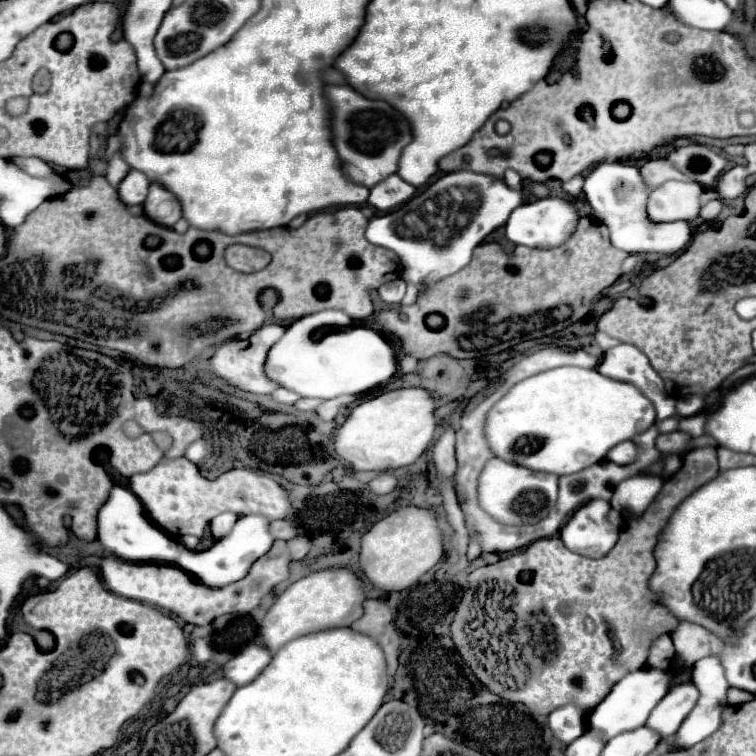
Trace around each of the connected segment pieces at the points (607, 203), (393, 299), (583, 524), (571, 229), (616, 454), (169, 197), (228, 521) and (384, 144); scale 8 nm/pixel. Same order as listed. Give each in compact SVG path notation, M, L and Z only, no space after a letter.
M597 165L585 177L585 195L599 221L611 231L611 243L625 253L667 253L673 255L691 241L689 223L653 223L647 217L649 189L633 165Z
M391 281L391 283L385 283L379 289L379 297L387 305L399 305L401 299L403 299L403 295L405 295L405 281Z
M593 499L593 503L575 511L571 521L561 529L561 541L565 547L589 559L607 555L619 539L619 529L607 519L609 509L611 505L603 499Z
M547 197L539 201L529 201L517 207L505 225L505 233L507 233L507 239L515 245L551 249L551 247L559 247L561 243L565 243L575 233L577 223L579 223L579 213L569 199Z
M633 441L619 443L617 447L613 447L613 451L609 451L607 459L617 463L617 465L629 465L637 459L637 445Z
M151 183L145 199L145 215L159 225L173 227L181 219L181 203L171 191L165 191L163 185Z
M233 513L217 515L217 517L211 521L211 533L213 533L213 537L215 537L215 539L225 537L225 535L227 535L227 533L233 529L235 519L237 519L237 515L233 515Z
M327 85L325 93L331 101L333 143L343 161L345 177L371 189L389 175L397 173L401 151L413 141L409 121L389 103L367 99L349 85Z

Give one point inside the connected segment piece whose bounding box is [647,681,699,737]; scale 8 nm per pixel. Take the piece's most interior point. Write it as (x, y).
(671, 712)

